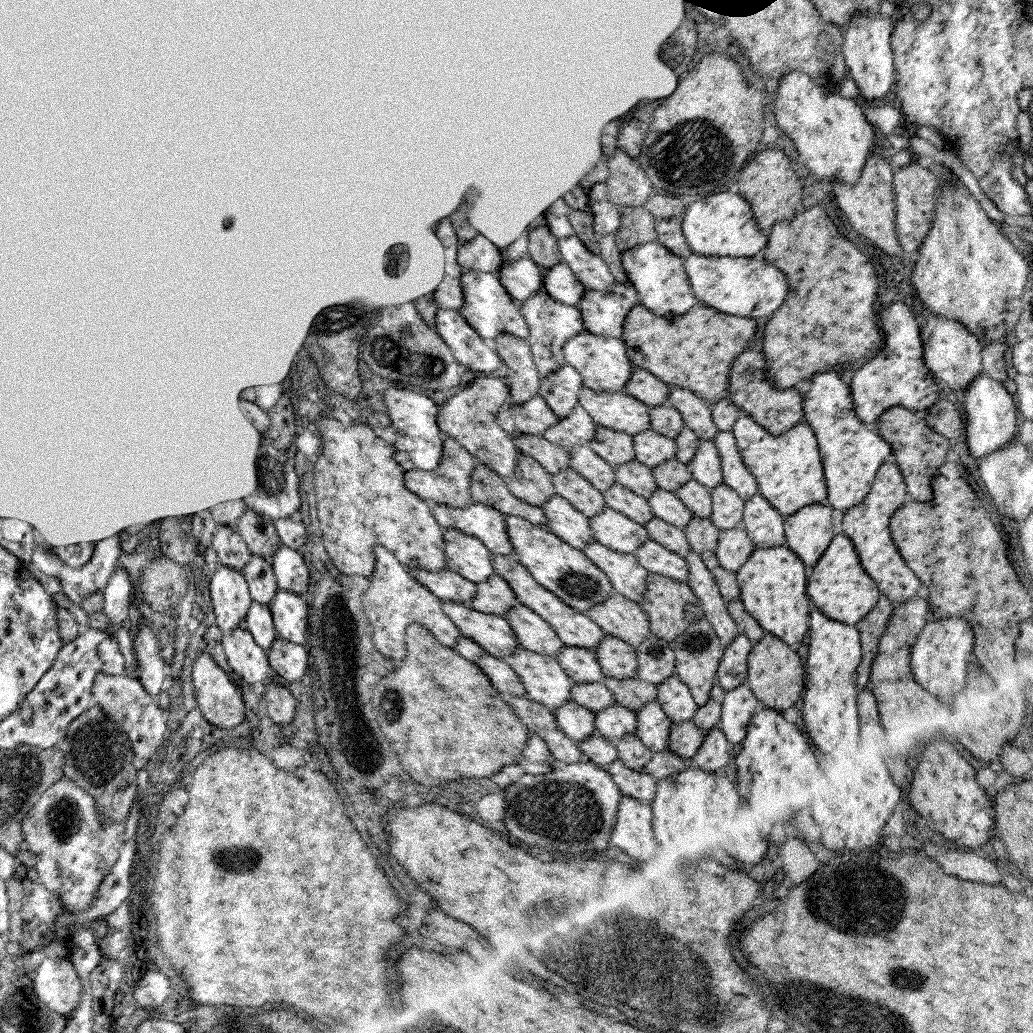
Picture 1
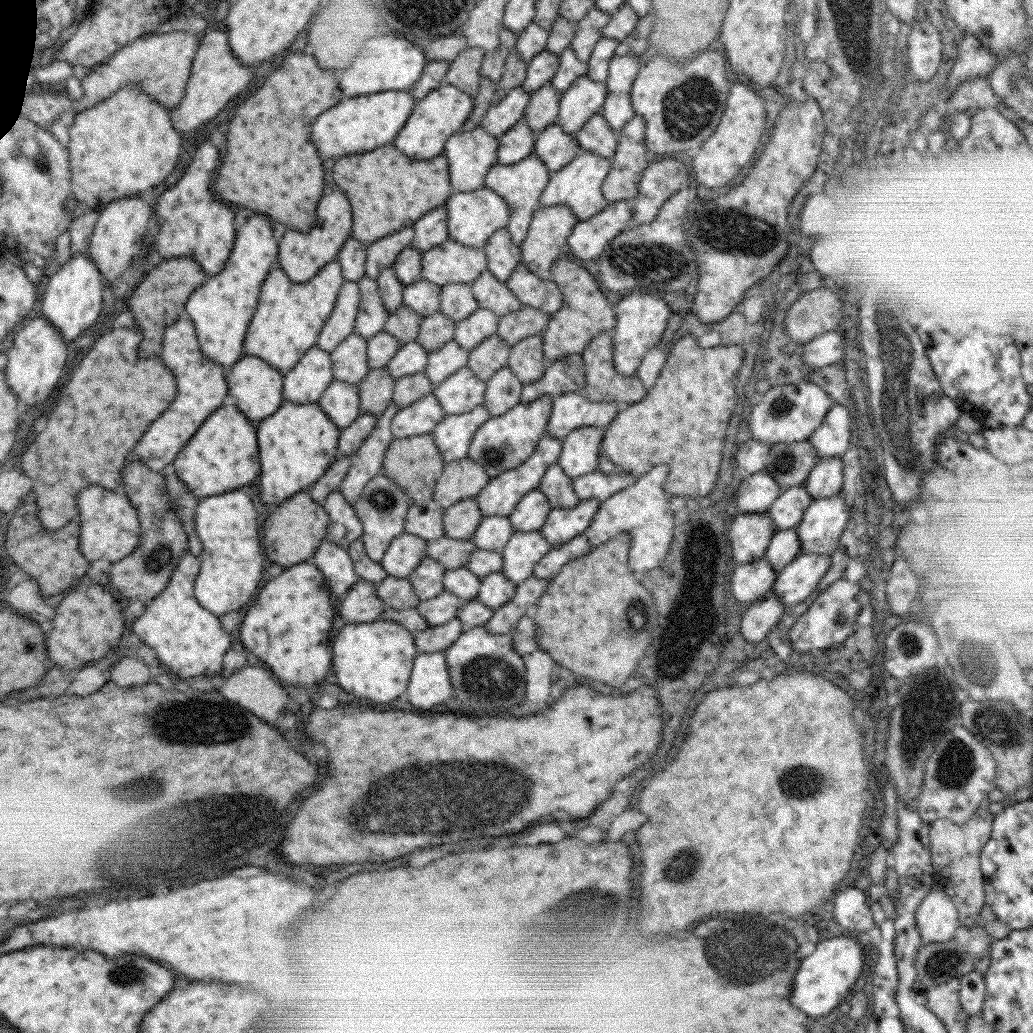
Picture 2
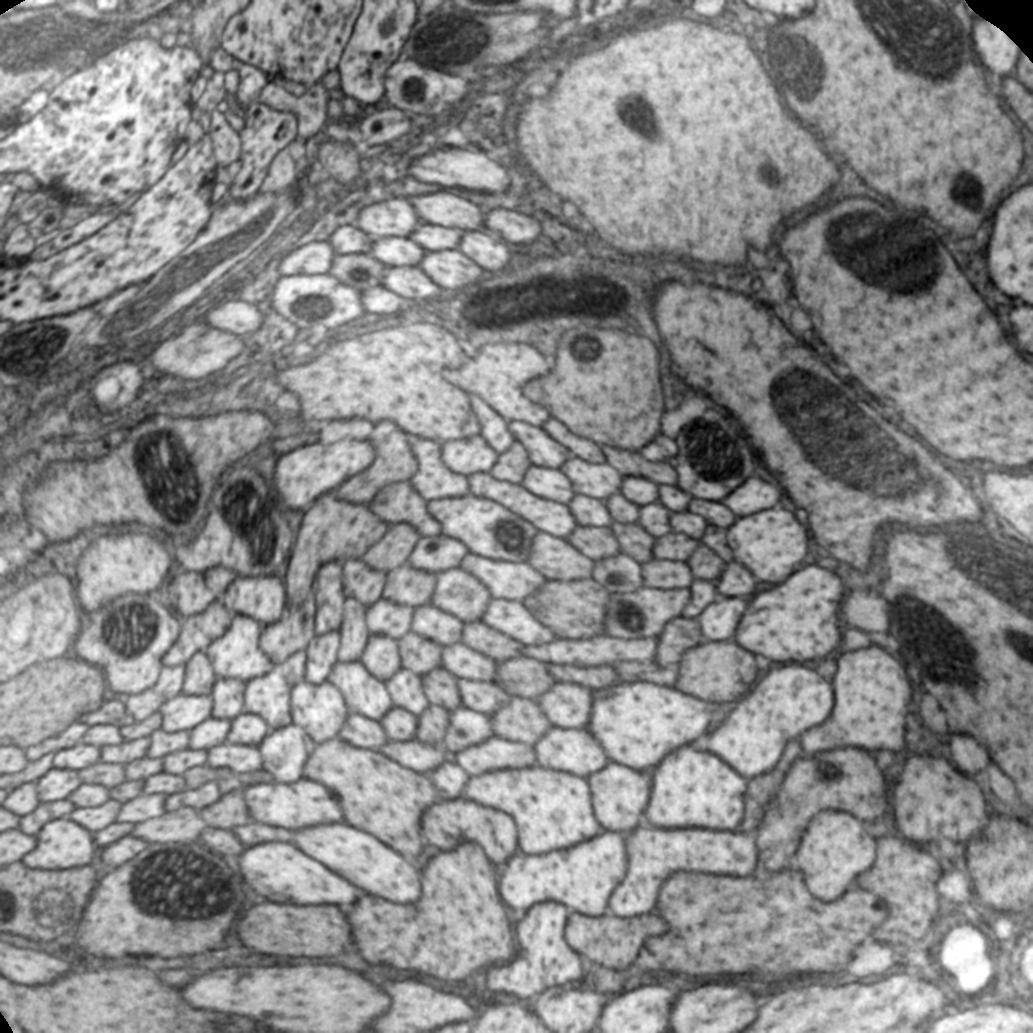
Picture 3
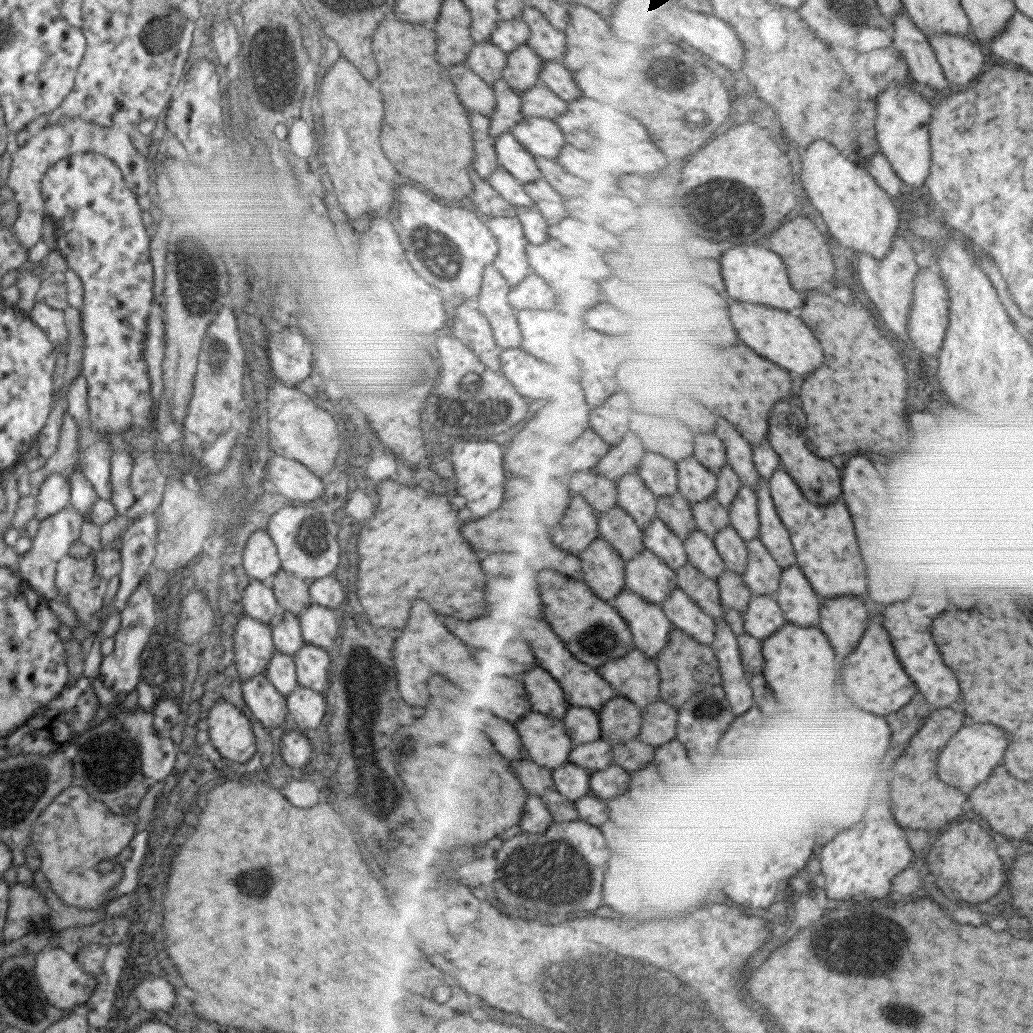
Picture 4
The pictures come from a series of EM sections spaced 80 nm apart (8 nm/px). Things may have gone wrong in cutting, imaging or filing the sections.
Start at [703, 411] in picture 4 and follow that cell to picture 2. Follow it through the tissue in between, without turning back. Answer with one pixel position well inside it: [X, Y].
[430, 230]

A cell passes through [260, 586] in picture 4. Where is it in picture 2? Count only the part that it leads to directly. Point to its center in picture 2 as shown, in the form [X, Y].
[825, 479]

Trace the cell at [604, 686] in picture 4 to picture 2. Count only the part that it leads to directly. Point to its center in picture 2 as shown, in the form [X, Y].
[499, 498]

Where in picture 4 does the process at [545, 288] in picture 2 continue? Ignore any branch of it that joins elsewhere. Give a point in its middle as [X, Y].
[583, 455]

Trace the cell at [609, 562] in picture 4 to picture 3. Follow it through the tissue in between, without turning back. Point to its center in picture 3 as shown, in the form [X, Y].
[437, 553]

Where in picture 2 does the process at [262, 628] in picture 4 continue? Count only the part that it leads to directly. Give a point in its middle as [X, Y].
[824, 520]

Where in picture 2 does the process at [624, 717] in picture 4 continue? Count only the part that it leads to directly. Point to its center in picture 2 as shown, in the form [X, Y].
[461, 519]

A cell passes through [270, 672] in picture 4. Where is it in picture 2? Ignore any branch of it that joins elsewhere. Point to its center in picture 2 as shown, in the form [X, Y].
[784, 547]

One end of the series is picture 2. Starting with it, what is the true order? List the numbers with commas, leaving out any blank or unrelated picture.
2, 3, 1, 4

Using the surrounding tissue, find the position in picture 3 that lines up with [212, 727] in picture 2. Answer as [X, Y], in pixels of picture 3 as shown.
[910, 610]

